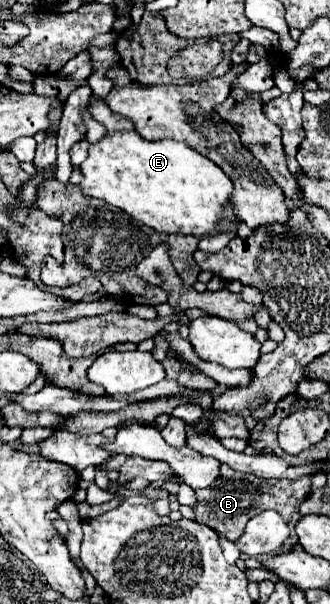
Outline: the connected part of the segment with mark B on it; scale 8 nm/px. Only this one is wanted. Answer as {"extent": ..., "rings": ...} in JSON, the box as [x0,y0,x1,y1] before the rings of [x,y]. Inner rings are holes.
{"extent":[193,476,311,542],"rings":[[[219,476],[219,480],[215,480],[215,484],[211,484],[211,488],[195,490],[197,502],[193,506],[193,512],[195,512],[195,520],[199,524],[205,524],[205,526],[213,528],[215,532],[219,532],[221,536],[225,536],[231,542],[237,540],[243,534],[245,524],[255,514],[259,514],[259,512],[263,512],[267,508],[279,512],[283,516],[283,520],[289,524],[291,532],[293,532],[295,522],[301,516],[299,506],[309,496],[309,492],[311,492],[311,478],[265,480],[265,478],[253,476],[251,480],[227,480],[227,478]]]}

